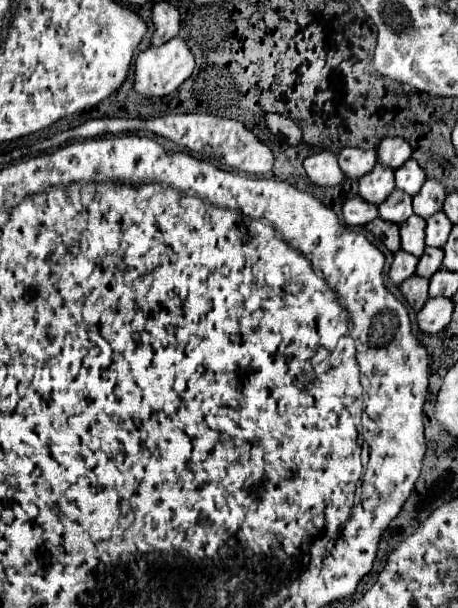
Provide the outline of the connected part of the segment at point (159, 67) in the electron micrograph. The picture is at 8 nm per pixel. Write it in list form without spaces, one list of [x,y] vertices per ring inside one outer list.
[[[175,37],[163,47],[149,47],[135,61],[135,91],[145,97],[165,97],[173,93],[195,67],[195,59],[185,41]]]

